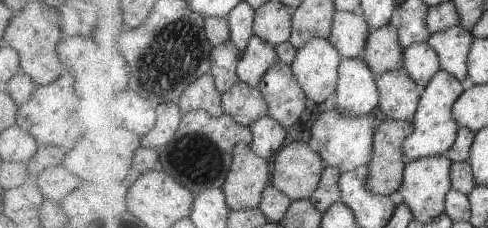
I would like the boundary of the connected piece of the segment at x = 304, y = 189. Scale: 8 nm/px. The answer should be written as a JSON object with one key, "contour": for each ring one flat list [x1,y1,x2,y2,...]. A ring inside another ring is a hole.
{"contour":[[292,142,277,153,273,163,271,184,284,192,292,201,309,199,319,188,327,164,309,142]]}

